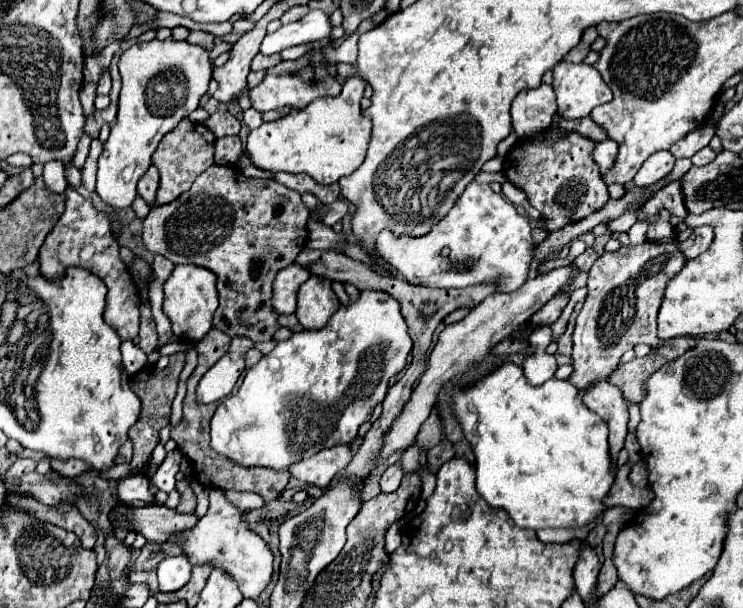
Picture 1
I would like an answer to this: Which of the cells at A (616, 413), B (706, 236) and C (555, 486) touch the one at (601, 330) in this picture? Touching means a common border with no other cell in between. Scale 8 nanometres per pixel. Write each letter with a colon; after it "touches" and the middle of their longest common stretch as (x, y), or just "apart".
A: touches (595, 381)
B: touches (681, 252)
C: touches (574, 385)

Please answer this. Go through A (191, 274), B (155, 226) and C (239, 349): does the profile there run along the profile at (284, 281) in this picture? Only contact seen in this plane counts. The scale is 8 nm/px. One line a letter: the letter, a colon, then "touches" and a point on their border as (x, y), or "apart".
A: apart
B: touches (273, 284)
C: apart

